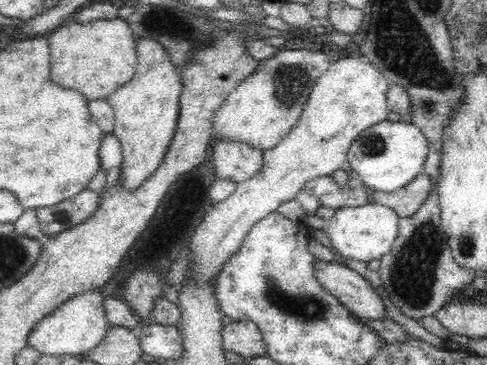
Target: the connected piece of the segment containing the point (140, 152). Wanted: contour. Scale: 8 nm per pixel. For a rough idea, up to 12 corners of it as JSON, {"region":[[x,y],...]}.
{"region":[[137,39],[135,76],[106,98],[119,180],[143,186],[176,131],[180,70]]}

